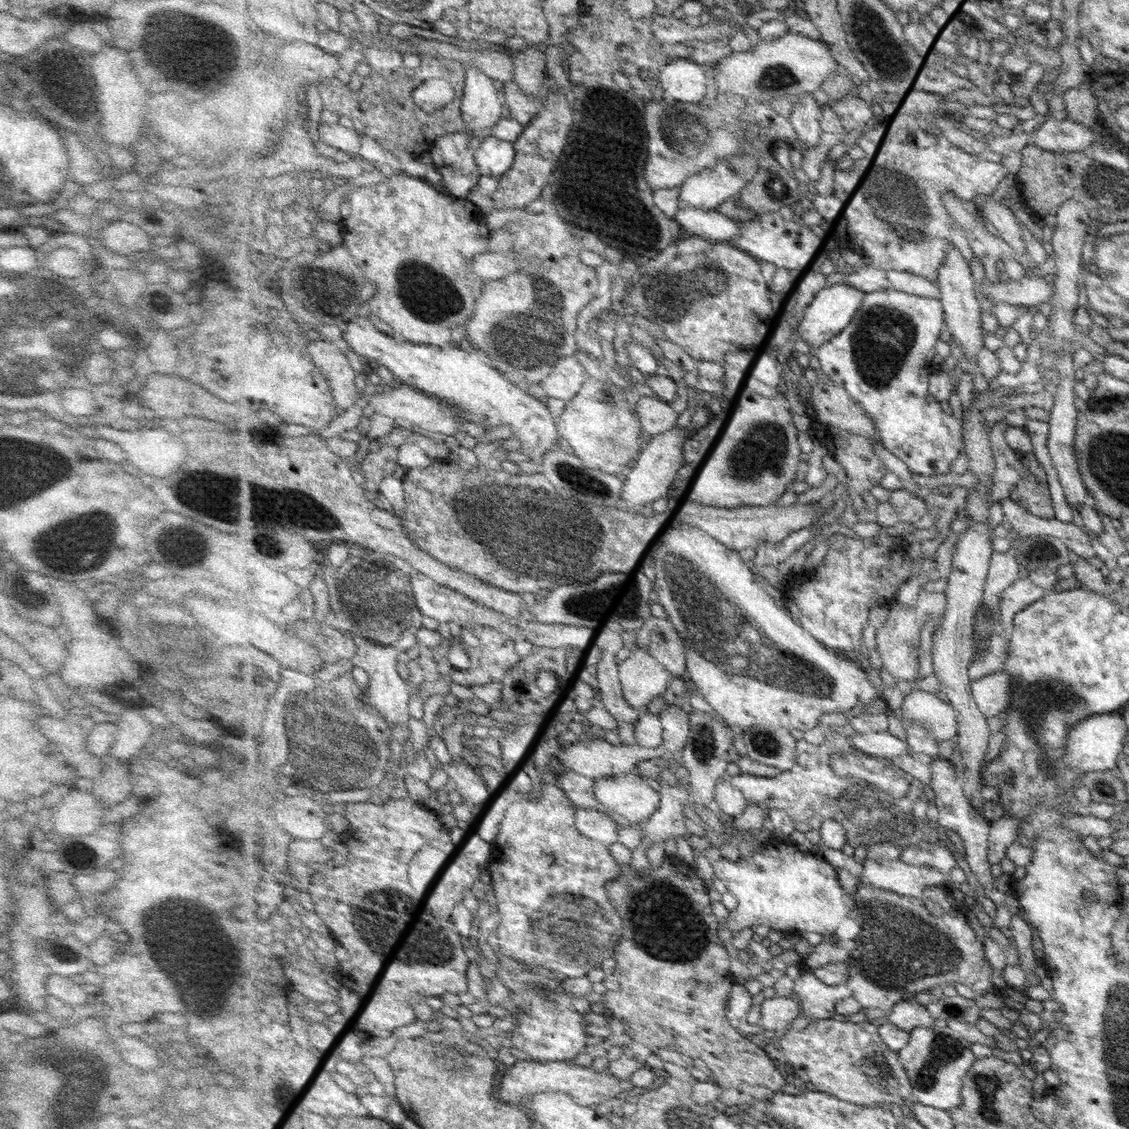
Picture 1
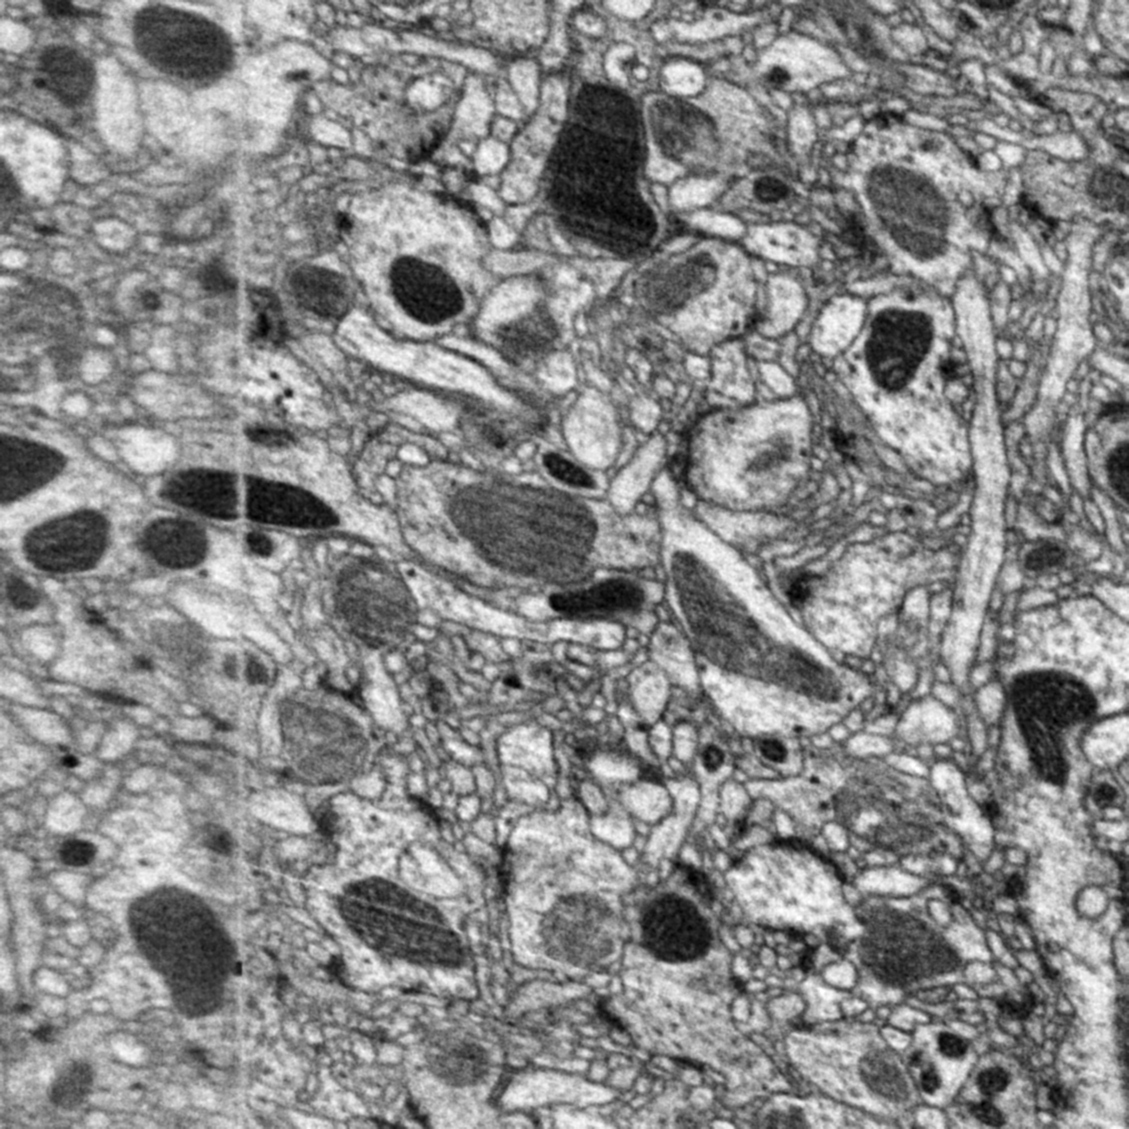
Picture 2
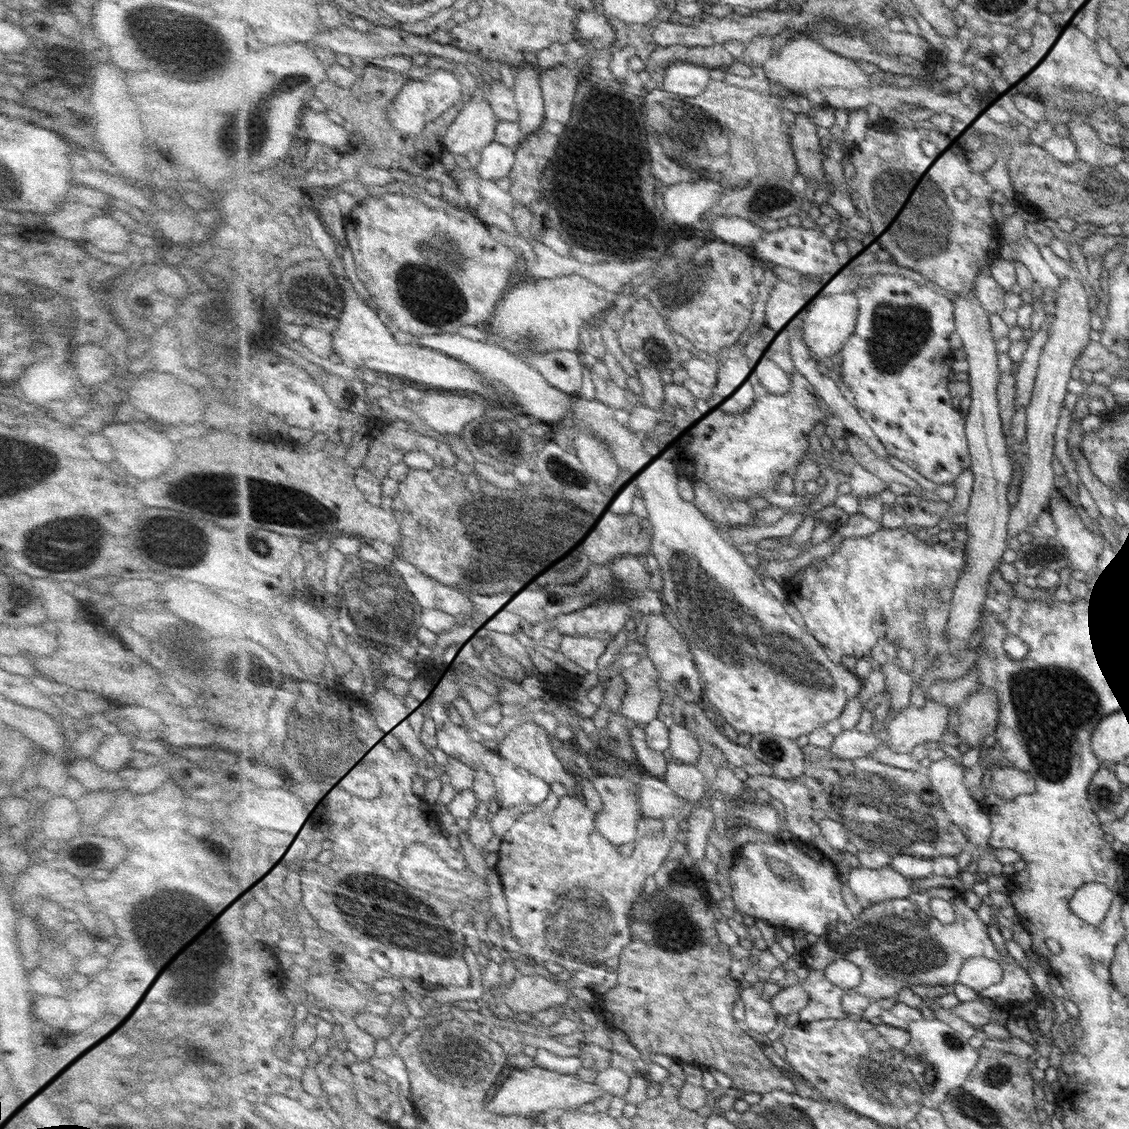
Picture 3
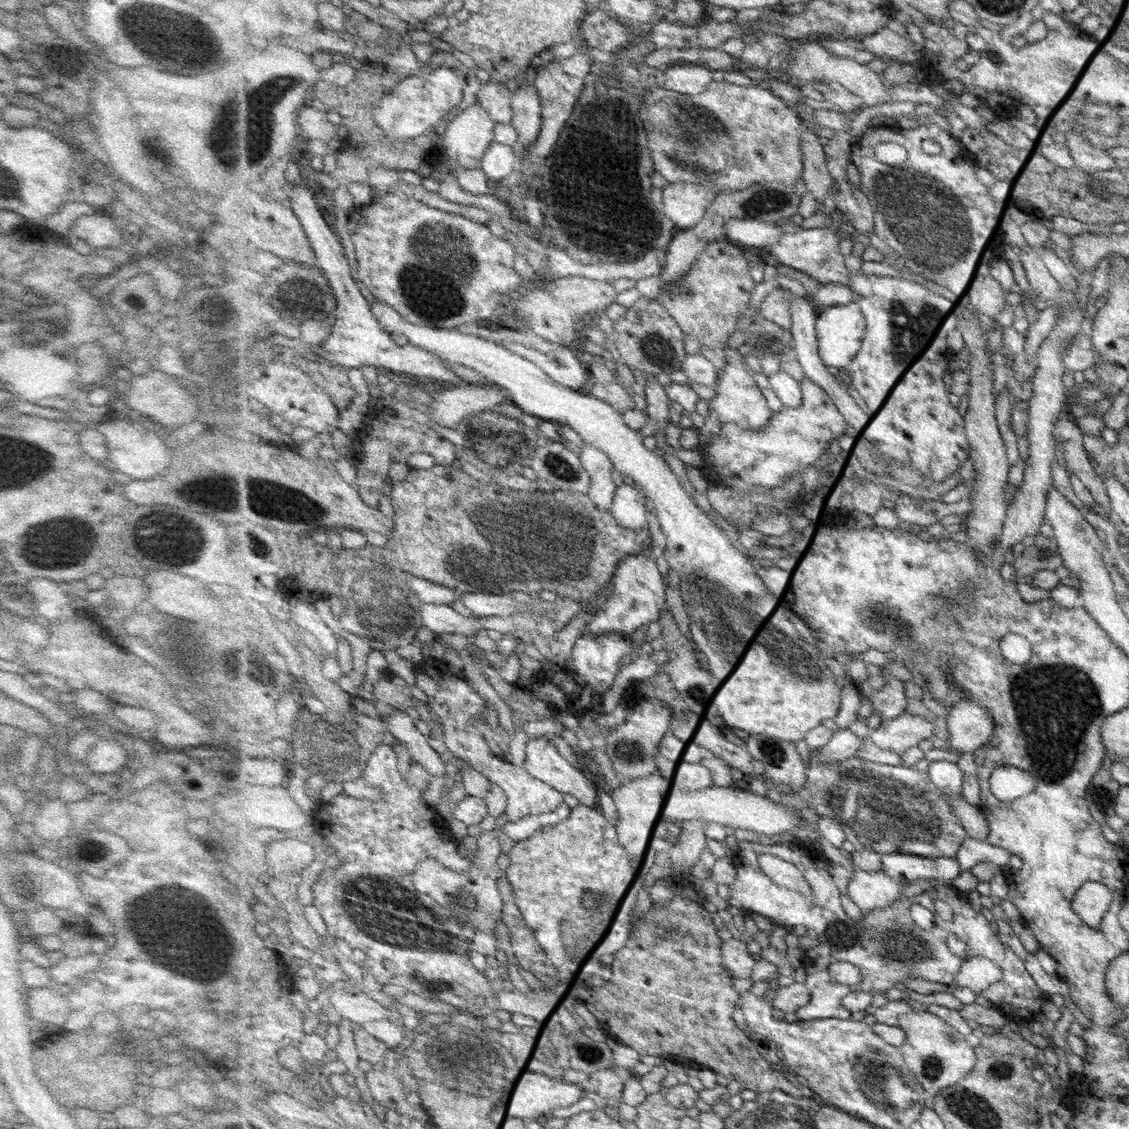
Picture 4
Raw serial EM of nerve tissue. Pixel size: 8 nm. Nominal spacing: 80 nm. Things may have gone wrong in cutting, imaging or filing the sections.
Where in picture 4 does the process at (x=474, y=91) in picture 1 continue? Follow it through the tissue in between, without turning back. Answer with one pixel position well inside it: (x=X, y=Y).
(x=472, y=134)

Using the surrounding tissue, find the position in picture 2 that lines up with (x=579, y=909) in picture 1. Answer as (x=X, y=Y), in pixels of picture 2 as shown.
(x=586, y=913)

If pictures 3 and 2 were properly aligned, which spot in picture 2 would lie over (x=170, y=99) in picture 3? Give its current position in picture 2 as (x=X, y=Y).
(x=169, y=98)

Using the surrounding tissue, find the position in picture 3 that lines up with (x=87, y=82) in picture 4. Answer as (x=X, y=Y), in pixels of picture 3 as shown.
(x=87, y=83)

